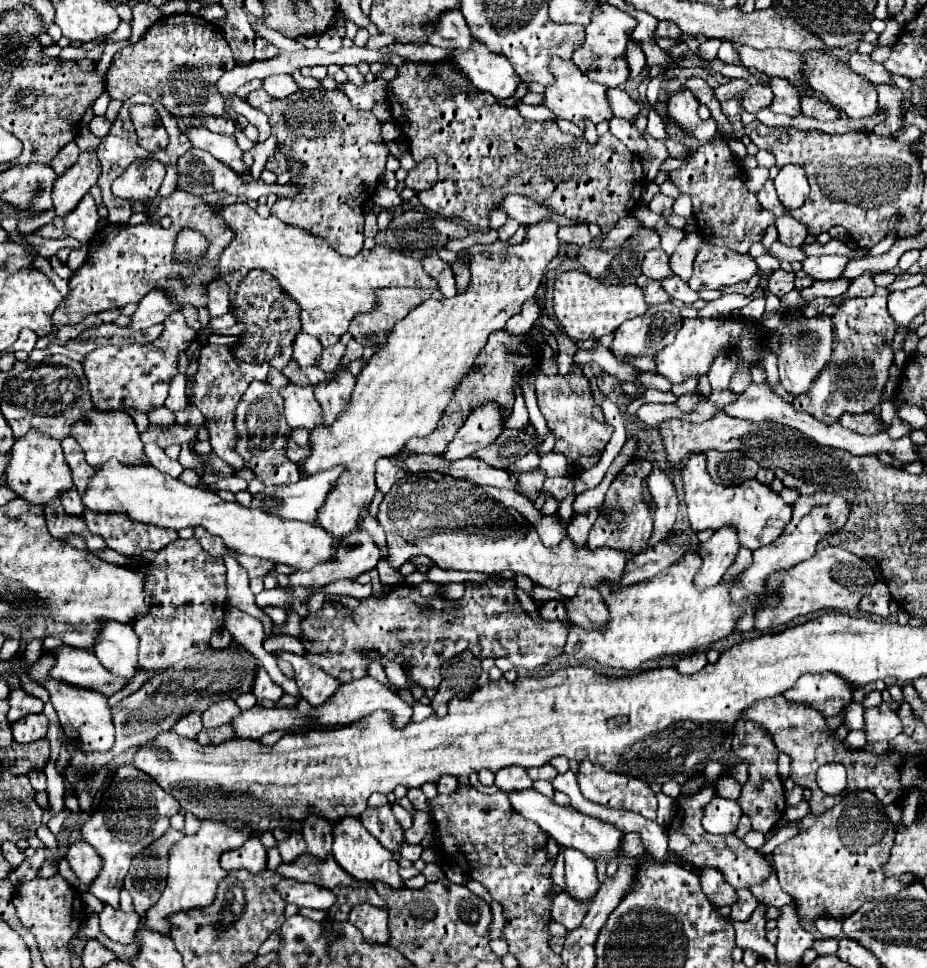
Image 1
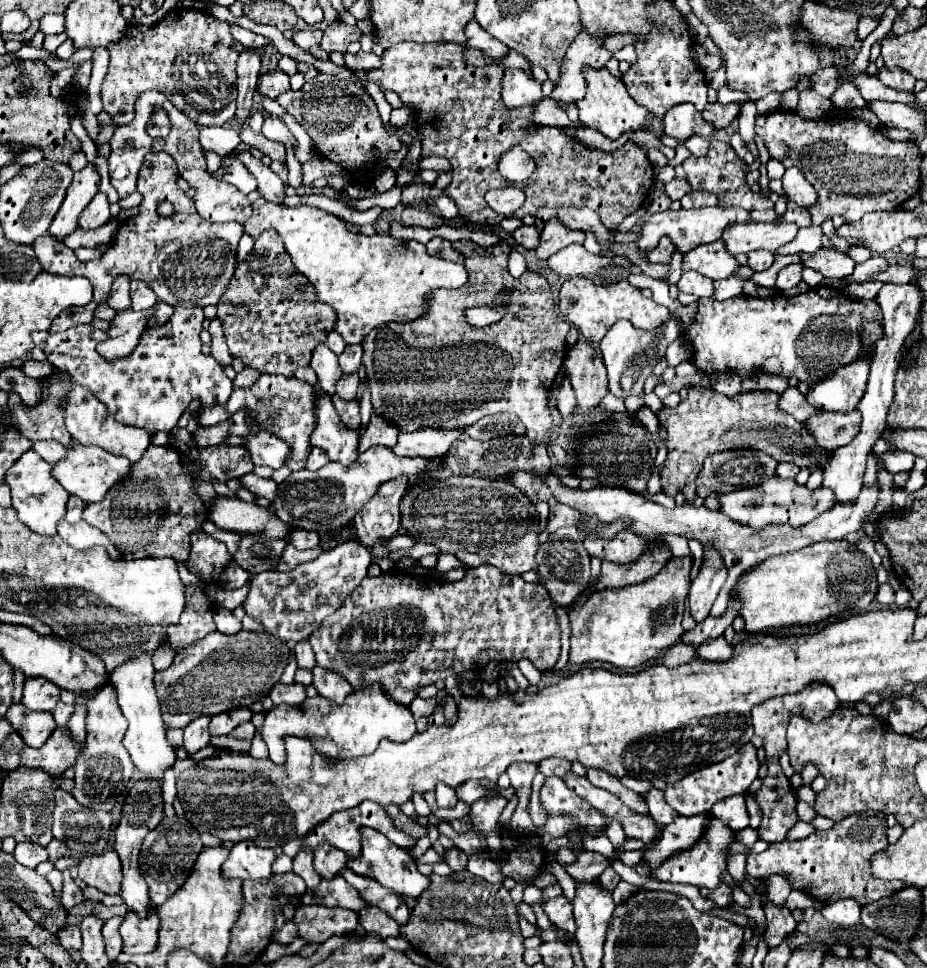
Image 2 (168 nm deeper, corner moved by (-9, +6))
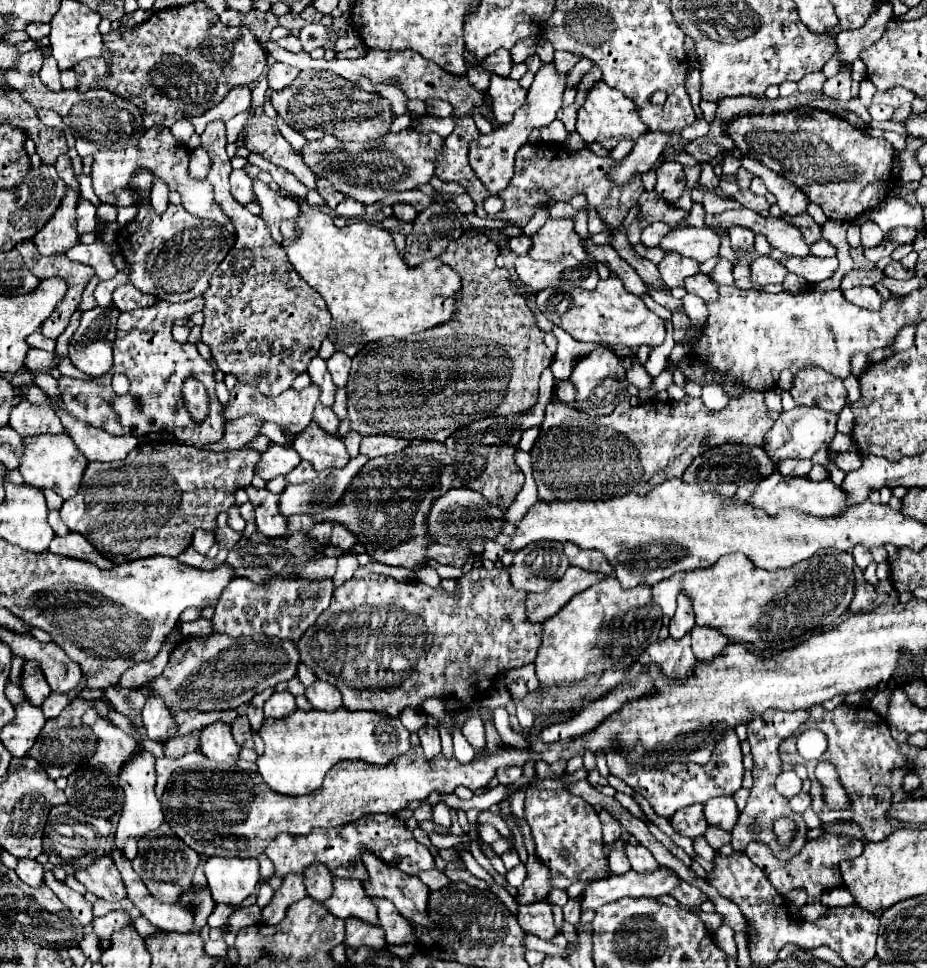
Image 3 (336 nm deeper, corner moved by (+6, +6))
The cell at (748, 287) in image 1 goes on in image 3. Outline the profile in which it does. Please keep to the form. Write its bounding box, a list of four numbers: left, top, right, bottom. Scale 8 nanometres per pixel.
[728,227,754,251]

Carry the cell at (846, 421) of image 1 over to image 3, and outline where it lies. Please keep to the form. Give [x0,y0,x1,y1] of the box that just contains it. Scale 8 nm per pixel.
[764,407,838,463]

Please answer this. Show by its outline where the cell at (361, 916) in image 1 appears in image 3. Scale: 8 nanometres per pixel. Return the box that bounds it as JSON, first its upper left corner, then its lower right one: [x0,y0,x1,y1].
[344,919,386,949]

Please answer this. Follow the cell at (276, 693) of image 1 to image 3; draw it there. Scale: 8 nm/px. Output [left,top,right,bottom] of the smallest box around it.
[264,691,296,719]

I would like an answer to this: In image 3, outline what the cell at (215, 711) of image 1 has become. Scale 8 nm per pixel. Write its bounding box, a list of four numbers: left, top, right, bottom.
[200,723,242,763]

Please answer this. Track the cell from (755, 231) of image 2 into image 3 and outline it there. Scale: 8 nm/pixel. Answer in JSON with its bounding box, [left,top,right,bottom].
[658,227,720,263]

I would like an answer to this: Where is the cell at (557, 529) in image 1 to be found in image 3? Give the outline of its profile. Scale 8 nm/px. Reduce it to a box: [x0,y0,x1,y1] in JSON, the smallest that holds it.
[508,541,570,591]

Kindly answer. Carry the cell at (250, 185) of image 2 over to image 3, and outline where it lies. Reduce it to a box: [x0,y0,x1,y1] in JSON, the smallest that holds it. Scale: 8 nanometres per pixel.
[230,169,256,205]

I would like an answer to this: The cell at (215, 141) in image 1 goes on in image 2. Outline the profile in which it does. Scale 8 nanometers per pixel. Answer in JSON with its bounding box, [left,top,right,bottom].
[235,151,285,205]

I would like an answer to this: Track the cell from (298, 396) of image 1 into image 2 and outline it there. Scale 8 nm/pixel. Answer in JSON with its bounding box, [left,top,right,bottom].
[311,389,359,465]

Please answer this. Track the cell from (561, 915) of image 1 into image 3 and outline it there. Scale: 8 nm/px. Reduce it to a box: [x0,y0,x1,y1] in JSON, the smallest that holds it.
[516,901,558,941]

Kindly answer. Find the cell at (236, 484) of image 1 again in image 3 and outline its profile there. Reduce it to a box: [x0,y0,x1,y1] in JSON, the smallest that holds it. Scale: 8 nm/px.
[250,489,288,539]

